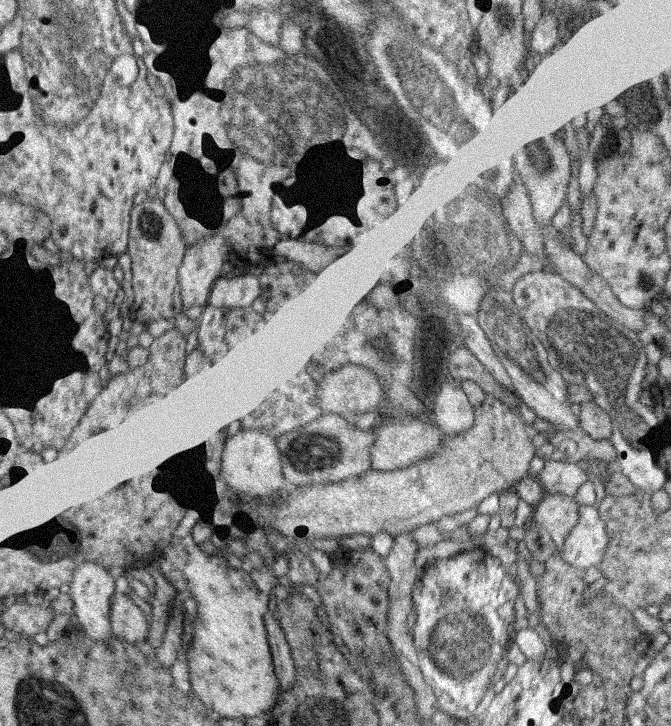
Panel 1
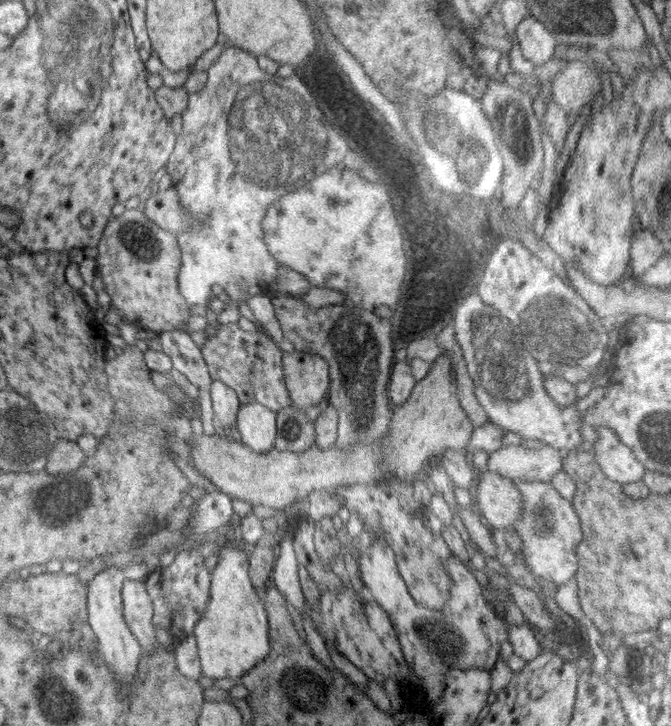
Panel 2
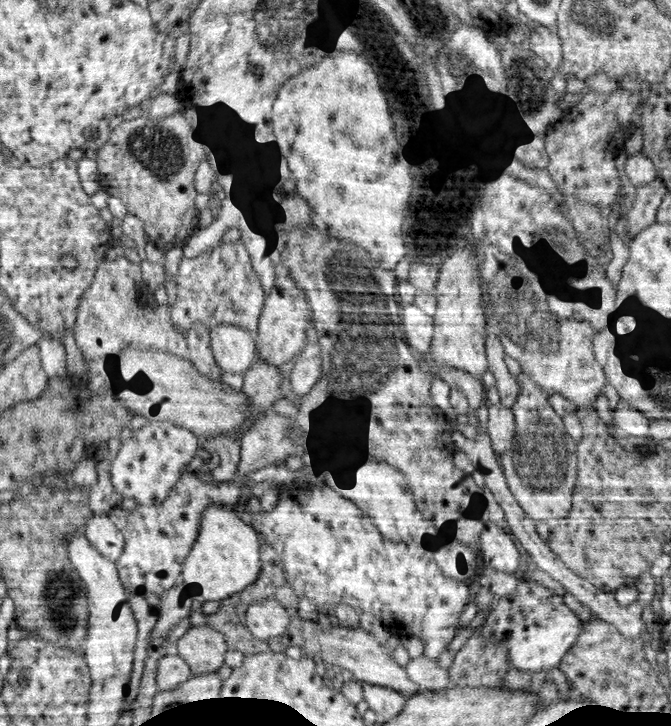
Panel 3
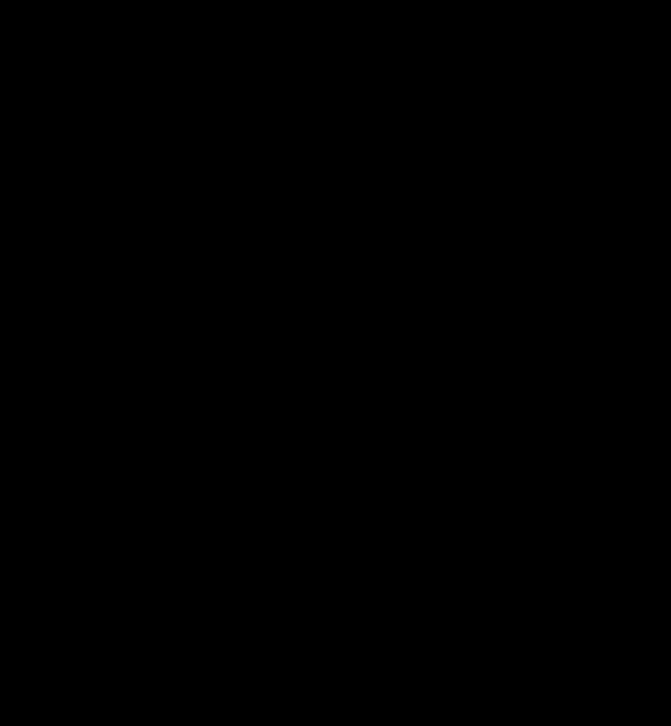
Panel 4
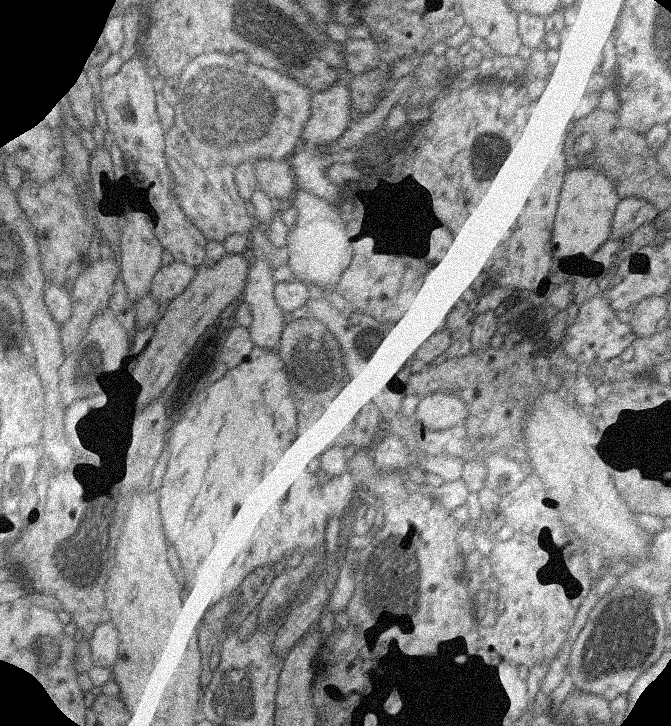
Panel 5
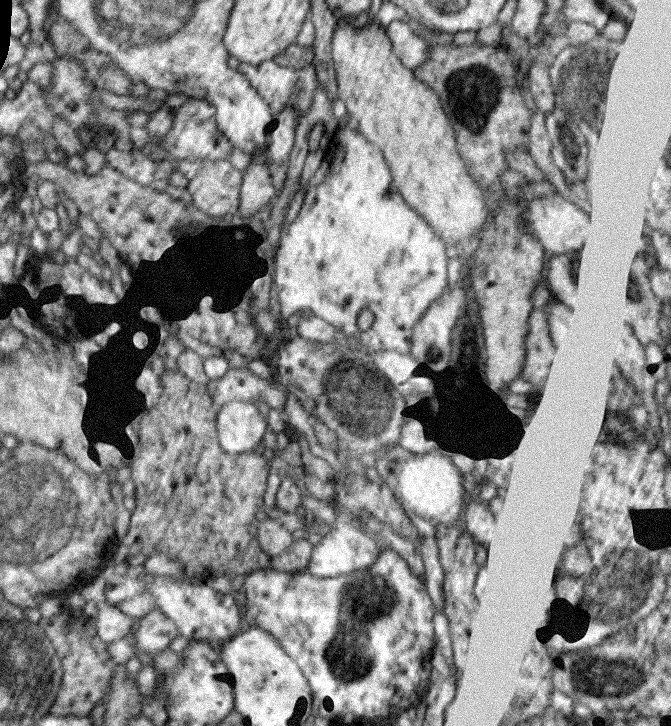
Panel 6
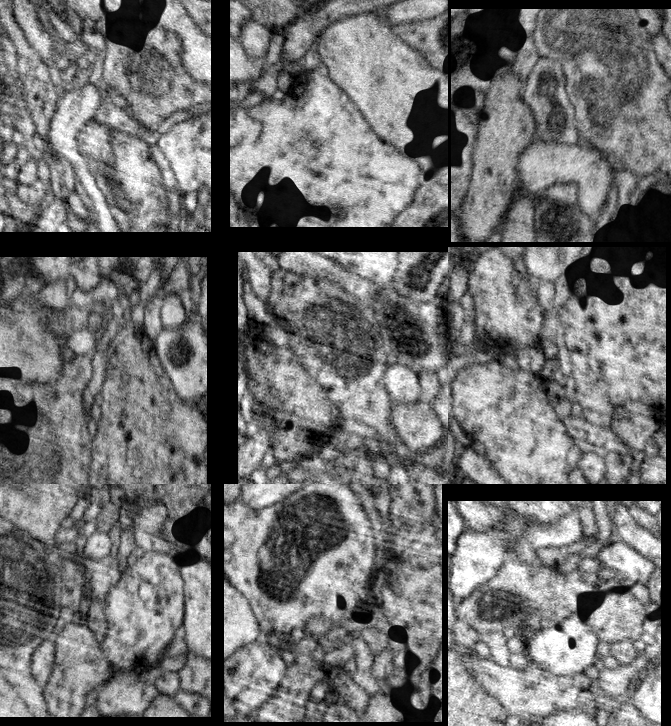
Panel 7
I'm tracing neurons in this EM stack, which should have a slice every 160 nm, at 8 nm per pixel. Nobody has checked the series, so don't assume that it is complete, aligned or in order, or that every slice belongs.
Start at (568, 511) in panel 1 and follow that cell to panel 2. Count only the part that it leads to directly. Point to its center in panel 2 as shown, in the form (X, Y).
(501, 500)

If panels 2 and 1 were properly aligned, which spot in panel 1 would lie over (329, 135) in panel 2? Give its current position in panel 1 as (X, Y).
(341, 120)

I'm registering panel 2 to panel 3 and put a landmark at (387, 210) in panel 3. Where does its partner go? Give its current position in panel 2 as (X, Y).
(393, 291)

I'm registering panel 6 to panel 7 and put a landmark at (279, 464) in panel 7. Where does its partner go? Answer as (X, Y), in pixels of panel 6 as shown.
(305, 520)

